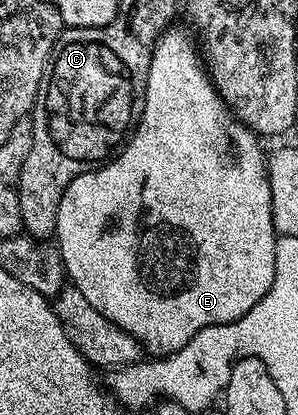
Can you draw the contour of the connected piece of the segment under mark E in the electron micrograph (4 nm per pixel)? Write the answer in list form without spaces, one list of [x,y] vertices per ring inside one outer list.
[[[176,29],[165,30],[152,47],[144,110],[140,113],[140,123],[132,131],[132,137],[111,162],[99,166],[97,170],[87,170],[85,174],[79,174],[74,180],[70,180],[58,204],[54,235],[55,245],[64,261],[65,275],[70,279],[71,285],[76,286],[102,316],[136,338],[152,356],[167,356],[178,352],[189,340],[198,336],[202,328],[221,326],[246,316],[246,312],[250,312],[250,308],[254,308],[254,304],[258,304],[258,300],[262,300],[262,296],[270,292],[270,284],[274,284],[274,248],[278,237],[272,219],[272,186],[268,183],[266,150],[260,147],[261,139],[251,128],[237,122],[232,109],[216,91],[193,35],[189,31],[188,35],[186,31]]]

